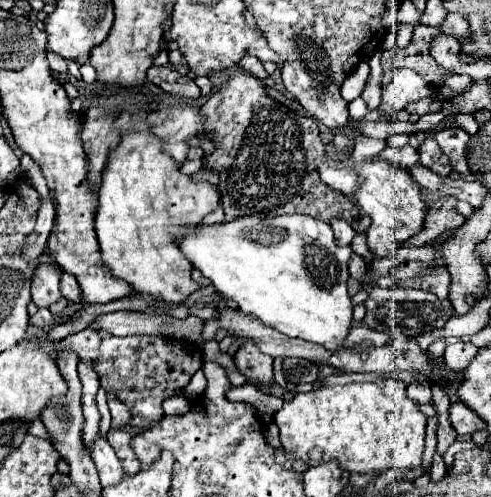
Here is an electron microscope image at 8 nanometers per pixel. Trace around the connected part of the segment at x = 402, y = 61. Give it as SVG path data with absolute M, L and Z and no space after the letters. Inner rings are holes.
M417 26L413 32L413 38L407 48L403 50L385 50L381 58L383 66L383 84L389 84L397 68L413 68L417 74L421 74L427 82L431 82L433 88L443 84L443 78L449 74L443 66L439 66L431 54L429 54L429 42L439 34L433 26ZM423 28L423 36L419 30Z

